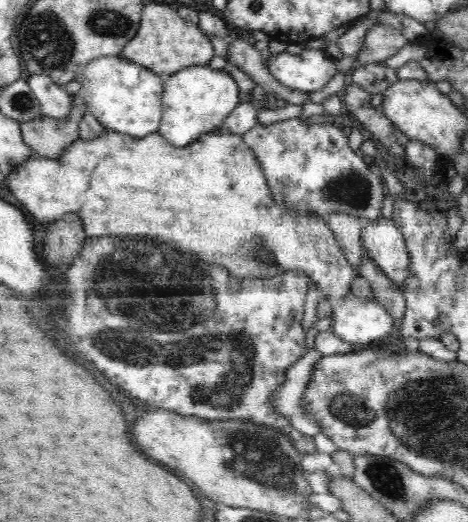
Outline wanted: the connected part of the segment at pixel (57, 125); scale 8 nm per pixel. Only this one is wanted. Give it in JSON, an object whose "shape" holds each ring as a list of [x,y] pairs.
{"shape":[[[72,98],[68,118],[55,120],[46,115],[20,123],[21,137],[29,146],[32,157],[60,159],[63,150],[79,139],[79,125],[88,112],[83,98]]]}

